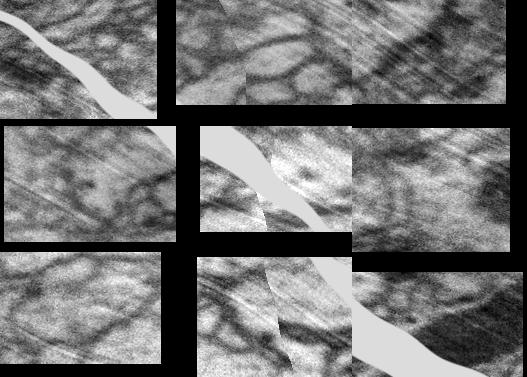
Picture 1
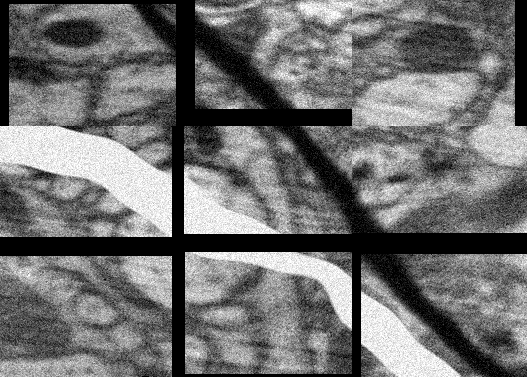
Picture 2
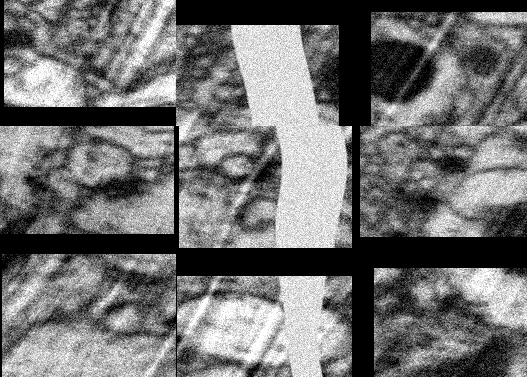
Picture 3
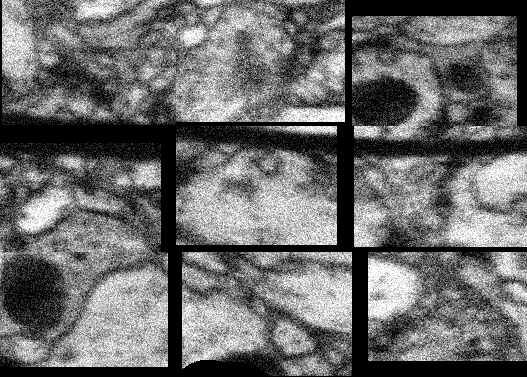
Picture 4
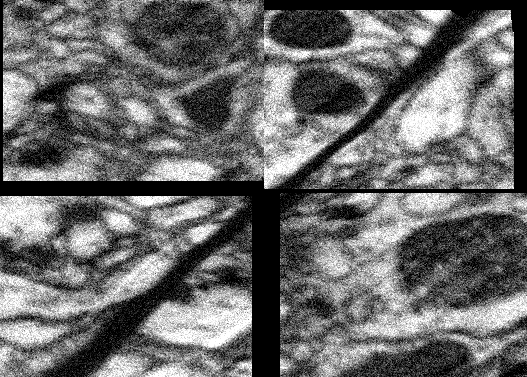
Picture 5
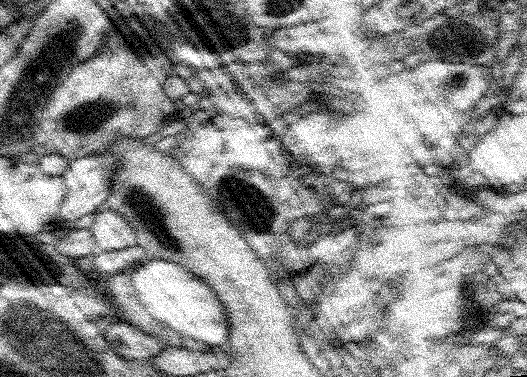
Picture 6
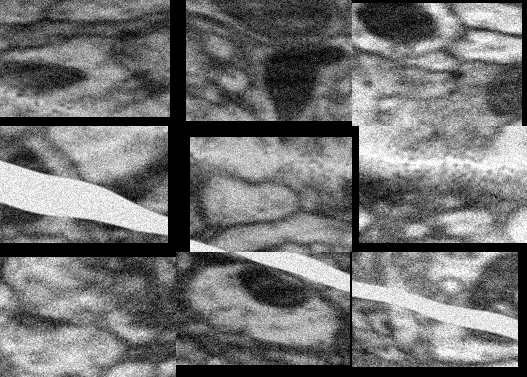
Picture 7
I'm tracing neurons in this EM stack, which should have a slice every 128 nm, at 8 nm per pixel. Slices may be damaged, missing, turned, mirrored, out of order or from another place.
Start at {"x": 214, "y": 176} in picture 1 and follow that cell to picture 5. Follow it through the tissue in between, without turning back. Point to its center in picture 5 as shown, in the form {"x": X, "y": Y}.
{"x": 86, "y": 240}

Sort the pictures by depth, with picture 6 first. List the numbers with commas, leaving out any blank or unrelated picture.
6, 2, 7, 5, 1, 3, 4

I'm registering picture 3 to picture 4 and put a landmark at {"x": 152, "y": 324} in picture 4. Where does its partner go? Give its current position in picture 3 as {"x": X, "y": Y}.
{"x": 78, "y": 361}

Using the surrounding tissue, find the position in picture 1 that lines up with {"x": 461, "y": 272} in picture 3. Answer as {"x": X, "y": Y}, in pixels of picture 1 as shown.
{"x": 464, "y": 207}

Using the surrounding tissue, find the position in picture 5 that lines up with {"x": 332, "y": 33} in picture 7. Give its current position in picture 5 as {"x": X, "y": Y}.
{"x": 240, "y": 49}

